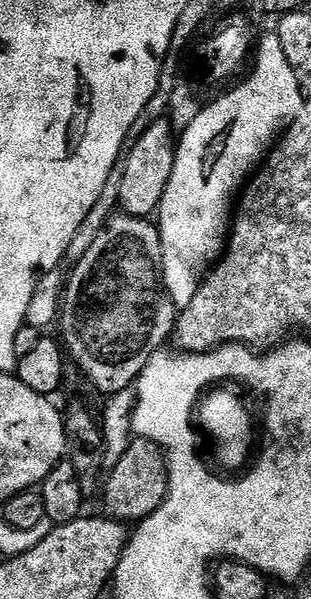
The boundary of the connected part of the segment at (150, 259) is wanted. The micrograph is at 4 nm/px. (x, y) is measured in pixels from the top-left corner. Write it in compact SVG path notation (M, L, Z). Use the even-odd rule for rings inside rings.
M117 213L107 222L107 227L89 245L89 253L75 264L75 272L65 283L61 308L62 342L75 358L83 375L103 394L110 397L128 390L138 380L153 353L164 350L166 339L172 338L177 327L177 303L169 297L163 280L163 246L158 226L151 219L138 219Z

